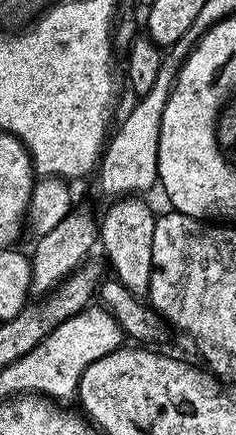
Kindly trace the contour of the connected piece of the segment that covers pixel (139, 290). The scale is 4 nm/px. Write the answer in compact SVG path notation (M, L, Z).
M121 197L112 205L109 212L99 223L99 245L105 249L105 255L113 266L112 274L118 283L138 297L148 296L149 278L153 268L151 241L155 241L155 221L157 215L141 197Z

